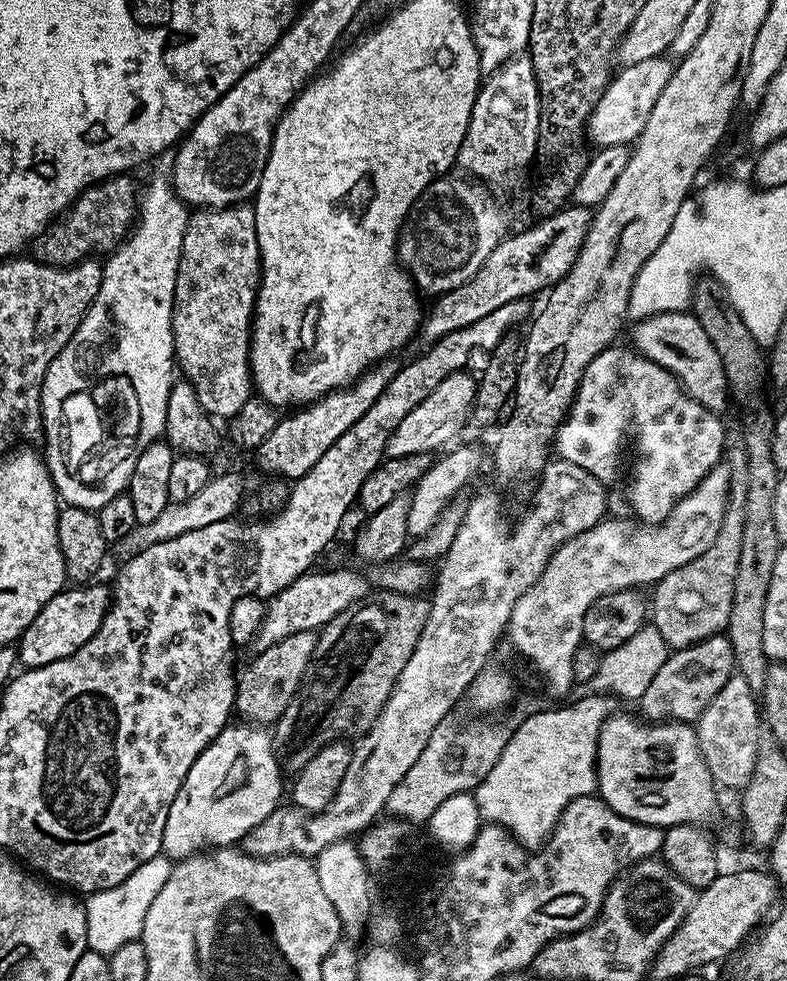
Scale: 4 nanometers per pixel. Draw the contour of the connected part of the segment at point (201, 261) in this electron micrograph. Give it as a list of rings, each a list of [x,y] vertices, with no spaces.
[[[251,203],[232,204],[228,208],[202,208],[193,211],[188,218],[186,234],[182,238],[182,254],[178,266],[178,278],[174,286],[174,310],[172,311],[172,333],[174,334],[174,350],[176,363],[183,379],[194,386],[194,394],[198,394],[198,402],[213,418],[227,418],[238,414],[242,406],[248,404],[248,399],[254,395],[252,382],[252,367],[248,361],[248,351],[252,345],[252,313],[256,311],[256,292],[260,288],[260,251],[258,250],[258,234],[256,233],[256,210]]]

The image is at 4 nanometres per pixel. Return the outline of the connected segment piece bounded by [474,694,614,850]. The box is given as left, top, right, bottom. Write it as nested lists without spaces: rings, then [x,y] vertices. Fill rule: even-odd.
[[[587,694],[581,700],[576,700],[573,704],[568,704],[565,708],[552,708],[549,712],[536,712],[533,711],[524,721],[517,723],[515,727],[511,729],[511,736],[505,744],[505,749],[502,750],[501,757],[498,758],[498,762],[494,763],[494,768],[490,770],[490,774],[487,774],[484,781],[475,788],[474,795],[476,798],[476,805],[480,807],[481,817],[489,824],[496,824],[500,828],[506,828],[514,837],[515,840],[523,848],[529,850],[535,850],[548,839],[548,835],[552,833],[552,827],[558,822],[558,818],[562,814],[562,810],[566,810],[566,806],[570,802],[574,802],[574,798],[582,798],[583,796],[593,795],[597,791],[598,785],[596,782],[596,751],[598,750],[598,738],[600,737],[600,731],[602,726],[608,717],[613,715],[614,708],[612,708],[613,701],[607,696],[599,694]]]

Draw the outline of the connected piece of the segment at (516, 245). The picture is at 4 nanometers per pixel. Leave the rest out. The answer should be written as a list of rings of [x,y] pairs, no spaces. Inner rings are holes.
[[[565,206],[552,216],[537,219],[533,228],[505,235],[490,258],[486,258],[483,266],[476,271],[474,278],[435,297],[436,305],[432,313],[423,317],[419,339],[424,339],[425,345],[436,344],[438,338],[450,334],[450,330],[462,330],[462,326],[478,322],[478,318],[498,310],[498,306],[506,306],[506,302],[532,298],[535,292],[543,293],[551,289],[566,275],[570,266],[574,266],[588,234],[588,227],[592,224],[592,212],[589,209],[572,207]]]

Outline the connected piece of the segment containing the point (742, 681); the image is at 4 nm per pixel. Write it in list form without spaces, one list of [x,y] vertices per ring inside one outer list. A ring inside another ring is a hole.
[[[733,674],[726,686],[722,686],[722,690],[714,694],[714,702],[706,706],[699,720],[695,721],[694,727],[696,744],[706,762],[706,770],[710,770],[713,785],[721,789],[745,788],[750,782],[750,774],[754,774],[756,755],[762,747],[762,709],[757,693],[750,690],[746,678]]]

